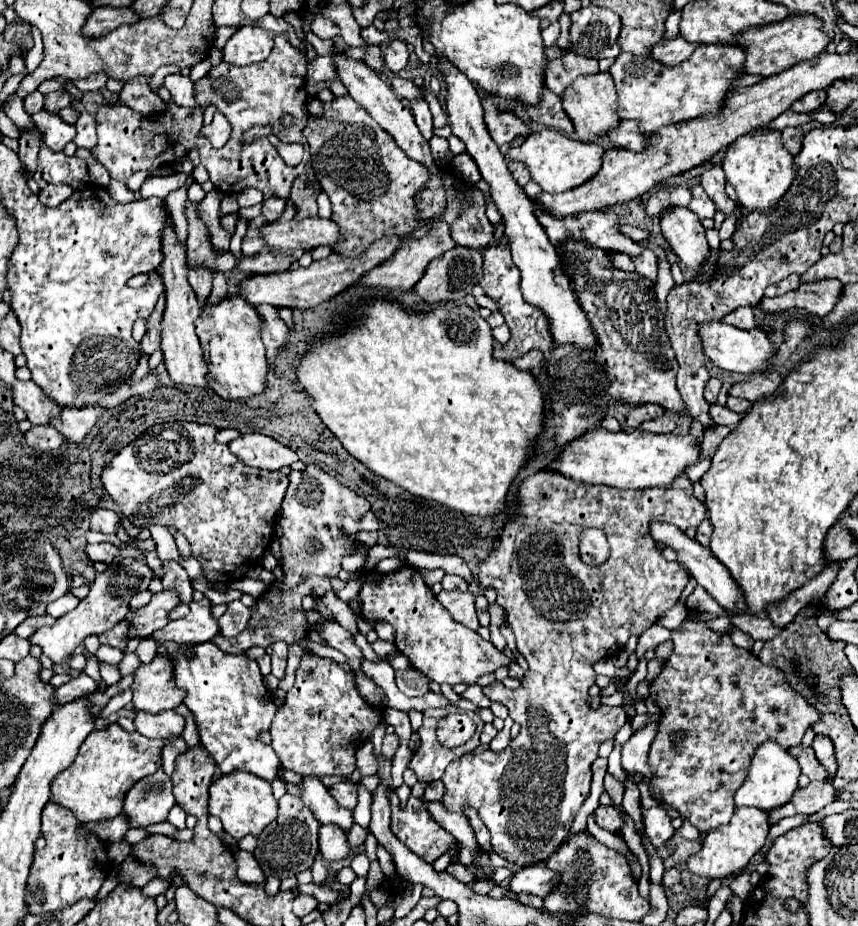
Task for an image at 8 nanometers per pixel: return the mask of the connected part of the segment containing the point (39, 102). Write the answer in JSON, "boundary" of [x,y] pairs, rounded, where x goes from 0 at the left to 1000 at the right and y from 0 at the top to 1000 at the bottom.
{"boundary":[[[36,99],[31,106],[28,106],[28,117],[31,123],[41,123],[50,117],[50,102],[48,99]]]}

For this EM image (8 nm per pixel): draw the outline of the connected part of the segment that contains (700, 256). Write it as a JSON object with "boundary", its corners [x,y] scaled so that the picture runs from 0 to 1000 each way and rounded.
{"boundary":[[[780,225],[770,231],[770,253],[796,287],[808,289],[810,294],[817,289],[826,266],[812,231],[803,229],[803,225]]]}

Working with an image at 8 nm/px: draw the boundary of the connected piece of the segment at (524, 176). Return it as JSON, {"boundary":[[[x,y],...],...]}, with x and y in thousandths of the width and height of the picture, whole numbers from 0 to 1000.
{"boundary":[[[596,173],[591,179],[593,179],[593,186],[598,188],[598,192],[603,194],[605,201],[612,201],[612,199],[619,194],[617,184],[612,181],[612,177],[607,177],[607,175],[603,175],[603,173]]]}

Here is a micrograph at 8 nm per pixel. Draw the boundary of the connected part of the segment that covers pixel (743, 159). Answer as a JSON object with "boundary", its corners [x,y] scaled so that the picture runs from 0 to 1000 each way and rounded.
{"boundary":[[[892,138],[861,147],[854,156],[850,156],[840,177],[847,188],[847,197],[859,205],[861,218],[871,229],[892,227],[906,220],[915,205],[920,205],[920,199],[924,197],[927,190],[927,175],[910,153],[910,143]]]}

